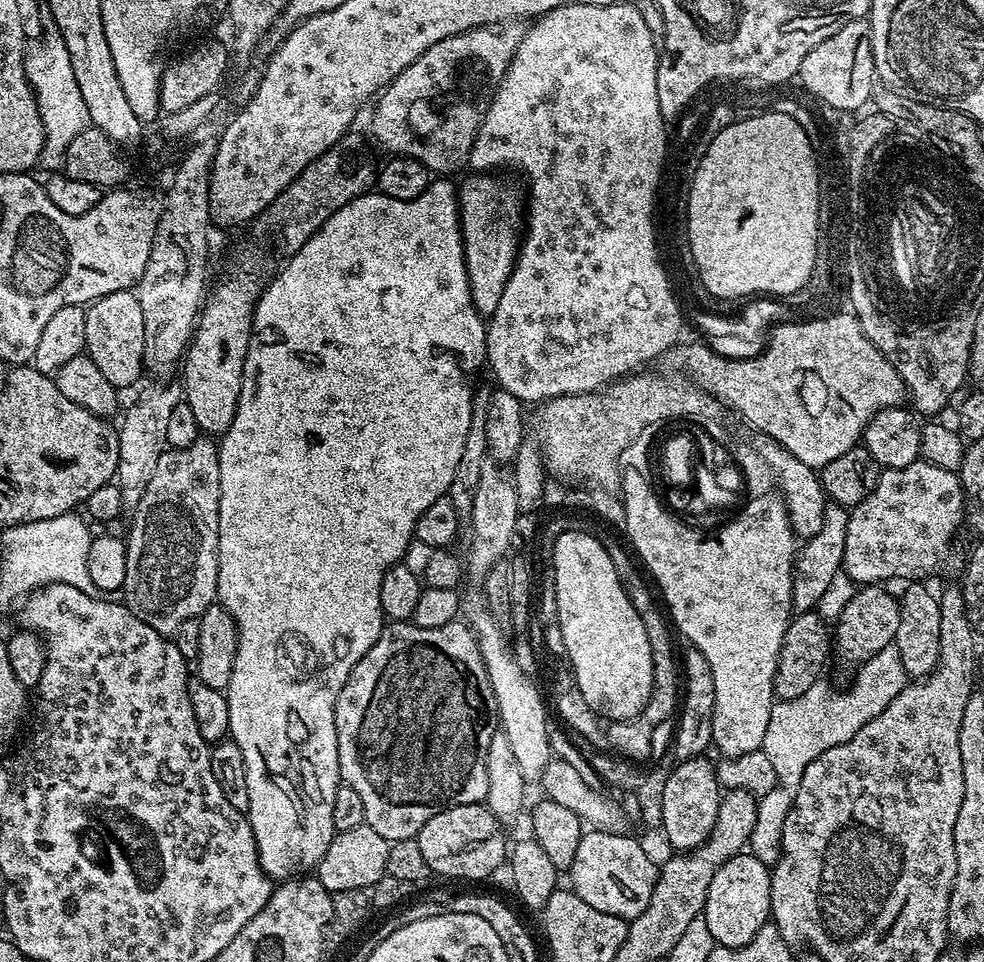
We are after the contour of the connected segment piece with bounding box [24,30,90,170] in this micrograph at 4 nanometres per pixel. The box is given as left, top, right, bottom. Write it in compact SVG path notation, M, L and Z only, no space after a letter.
M49 30L36 45L29 47L24 53L24 69L28 84L38 102L38 114L44 127L44 145L40 155L39 167L56 170L63 165L66 146L82 134L82 130L90 127L86 114L86 102L78 90L78 81L74 78L74 69L70 66L70 53L66 50L66 42L62 42L60 33Z

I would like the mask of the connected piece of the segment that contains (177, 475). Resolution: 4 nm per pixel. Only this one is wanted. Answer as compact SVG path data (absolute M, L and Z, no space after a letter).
M199 438L184 449L169 447L161 454L142 500L131 513L132 525L126 535L128 549L122 603L142 618L146 626L152 626L166 638L175 637L182 622L199 617L211 604L217 603L219 453L219 447L208 438Z

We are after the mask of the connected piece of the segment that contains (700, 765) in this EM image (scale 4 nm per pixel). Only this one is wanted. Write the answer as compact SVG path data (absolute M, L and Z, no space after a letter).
M704 756L693 760L681 760L669 771L666 787L662 790L662 822L660 828L668 844L677 853L692 852L714 830L714 818L718 818L718 806L722 789L716 778L713 761Z

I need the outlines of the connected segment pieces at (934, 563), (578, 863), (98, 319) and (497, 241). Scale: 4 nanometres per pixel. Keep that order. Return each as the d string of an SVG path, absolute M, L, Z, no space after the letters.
M922 458L914 461L910 466L905 468L886 468L881 471L878 478L878 486L874 486L874 490L870 490L870 494L866 496L862 503L857 504L851 509L848 517L848 525L846 526L846 550L844 551L844 567L843 572L857 586L880 586L884 580L904 580L903 582L924 582L927 576L936 576L940 572L940 564L950 563L952 560L952 535L959 530L960 524L965 523L966 513L964 511L964 491L960 485L960 477L957 473L950 470L942 470L942 466L934 466L930 462L926 462Z
M585 831L566 876L572 879L571 891L576 892L582 902L594 906L594 910L602 910L602 914L614 914L630 922L638 918L638 914L642 914L642 910L646 910L646 905L650 903L658 864L648 857L647 850L634 837L628 835L621 832Z
M135 291L115 292L93 300L86 308L86 355L117 390L128 388L145 375L142 306L138 306Z
M472 174L469 180L459 185L460 201L460 233L464 243L466 258L466 274L470 282L470 298L481 316L491 318L494 310L498 310L498 302L502 298L502 290L506 290L506 282L510 282L510 274L516 265L516 257L520 254L522 229L526 220L522 215L522 192L508 180L499 180L496 174Z

